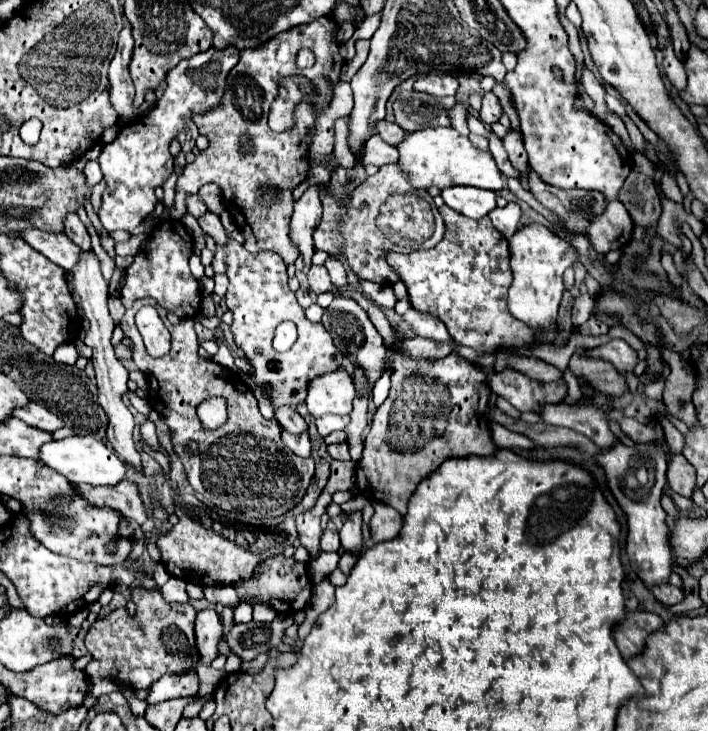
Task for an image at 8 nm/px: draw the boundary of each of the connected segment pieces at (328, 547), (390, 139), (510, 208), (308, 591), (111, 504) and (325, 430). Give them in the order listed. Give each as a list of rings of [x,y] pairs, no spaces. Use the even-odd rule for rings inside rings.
[[[326,530],[324,536],[322,536],[322,542],[320,542],[320,550],[322,550],[322,552],[338,552],[338,550],[340,550],[338,532]]]
[[[378,120],[376,124],[378,124],[378,126],[376,126],[376,132],[382,136],[384,142],[396,146],[396,144],[404,138],[404,130],[402,130],[398,124],[394,124],[394,122],[390,122],[390,120]]]
[[[508,202],[504,208],[494,208],[488,216],[490,216],[494,228],[498,232],[502,232],[506,238],[510,238],[518,230],[520,206],[516,202]]]
[[[278,554],[278,556],[266,560],[264,572],[262,572],[262,576],[258,580],[248,580],[248,582],[240,584],[236,590],[238,590],[240,600],[244,596],[252,594],[252,596],[258,598],[258,602],[270,604],[278,614],[296,614],[296,612],[306,608],[306,604],[308,604],[308,600],[312,596],[312,580],[308,576],[306,564],[294,562],[292,558],[286,558],[286,556]]]
[[[122,480],[116,486],[74,486],[76,494],[80,494],[82,498],[88,500],[90,506],[98,506],[98,508],[114,508],[120,510],[126,518],[132,518],[143,526],[147,521],[147,516],[144,514],[144,506],[142,506],[142,498],[138,488],[128,482]]]
[[[326,414],[326,416],[322,416],[322,418],[316,420],[318,434],[320,434],[322,438],[326,438],[326,436],[328,436],[330,432],[334,432],[334,430],[344,430],[344,428],[348,426],[348,422],[350,422],[350,414],[346,414],[346,416]]]

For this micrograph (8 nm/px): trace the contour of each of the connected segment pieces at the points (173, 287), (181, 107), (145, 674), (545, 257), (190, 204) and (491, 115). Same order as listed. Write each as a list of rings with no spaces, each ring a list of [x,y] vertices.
[[[162,220],[148,238],[148,246],[134,256],[134,262],[126,268],[126,282],[120,298],[124,308],[130,308],[140,298],[154,298],[162,308],[178,318],[194,318],[200,310],[200,286],[188,270],[188,258],[192,254],[192,236],[186,232],[180,220]]]
[[[234,46],[216,50],[208,48],[188,60],[182,60],[166,74],[164,96],[156,102],[150,114],[140,116],[138,122],[126,124],[114,142],[106,144],[98,162],[104,172],[106,192],[102,194],[100,222],[108,232],[126,230],[132,232],[150,212],[154,212],[158,198],[154,190],[162,186],[174,172],[174,158],[168,152],[170,142],[184,130],[186,120],[196,114],[206,114],[218,106],[226,90],[226,76],[238,62],[238,50]]]
[[[134,588],[136,614],[130,616],[126,608],[116,608],[108,616],[96,620],[84,642],[92,654],[92,662],[86,666],[90,678],[114,678],[132,690],[148,690],[164,674],[186,674],[190,666],[200,666],[196,650],[192,604],[170,604],[162,598],[160,590]]]
[[[538,222],[522,226],[508,242],[510,242],[510,266],[514,274],[514,282],[508,290],[508,310],[512,312],[514,318],[538,330],[536,332],[538,340],[552,342],[556,338],[558,306],[564,294],[562,274],[582,256],[572,242],[560,238],[550,228]]]
[[[190,194],[190,196],[186,198],[186,212],[192,214],[194,218],[200,218],[206,210],[208,210],[208,208],[206,208],[206,204],[200,200],[198,194]]]
[[[486,92],[482,98],[482,108],[480,108],[480,120],[486,124],[496,122],[502,116],[502,104],[500,98],[494,92]]]

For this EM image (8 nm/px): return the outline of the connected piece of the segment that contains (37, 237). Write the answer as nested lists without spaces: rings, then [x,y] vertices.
[[[32,228],[24,232],[24,240],[66,270],[72,270],[72,266],[76,266],[80,260],[80,252],[84,252],[80,250],[80,246],[72,244],[72,240],[64,234],[48,234]]]

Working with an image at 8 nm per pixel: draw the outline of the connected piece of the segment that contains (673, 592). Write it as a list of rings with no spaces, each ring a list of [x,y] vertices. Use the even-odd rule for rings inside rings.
[[[666,584],[666,586],[656,586],[656,588],[650,588],[652,590],[652,594],[656,596],[656,600],[660,600],[662,604],[678,604],[678,602],[682,602],[684,600],[684,590],[680,590],[680,588],[676,588],[676,586],[670,586],[670,584]]]

